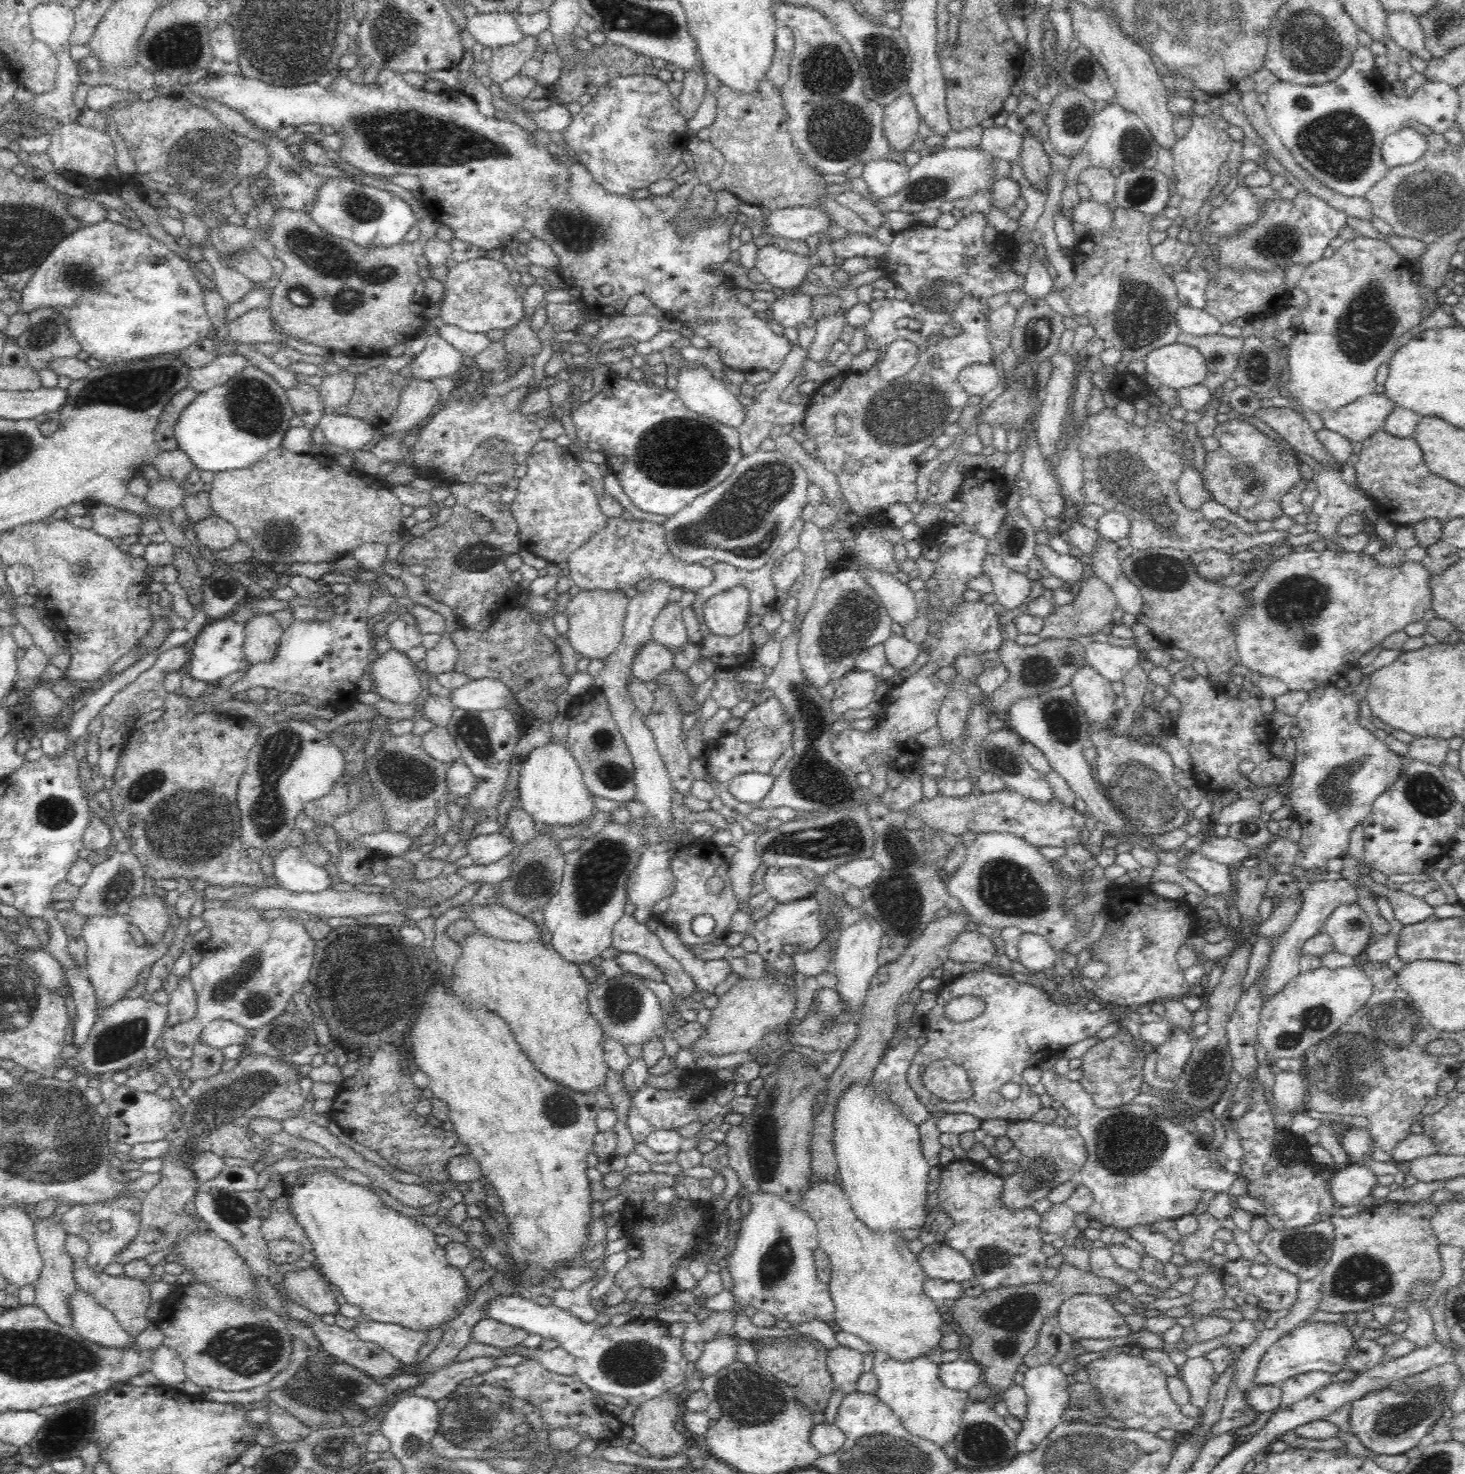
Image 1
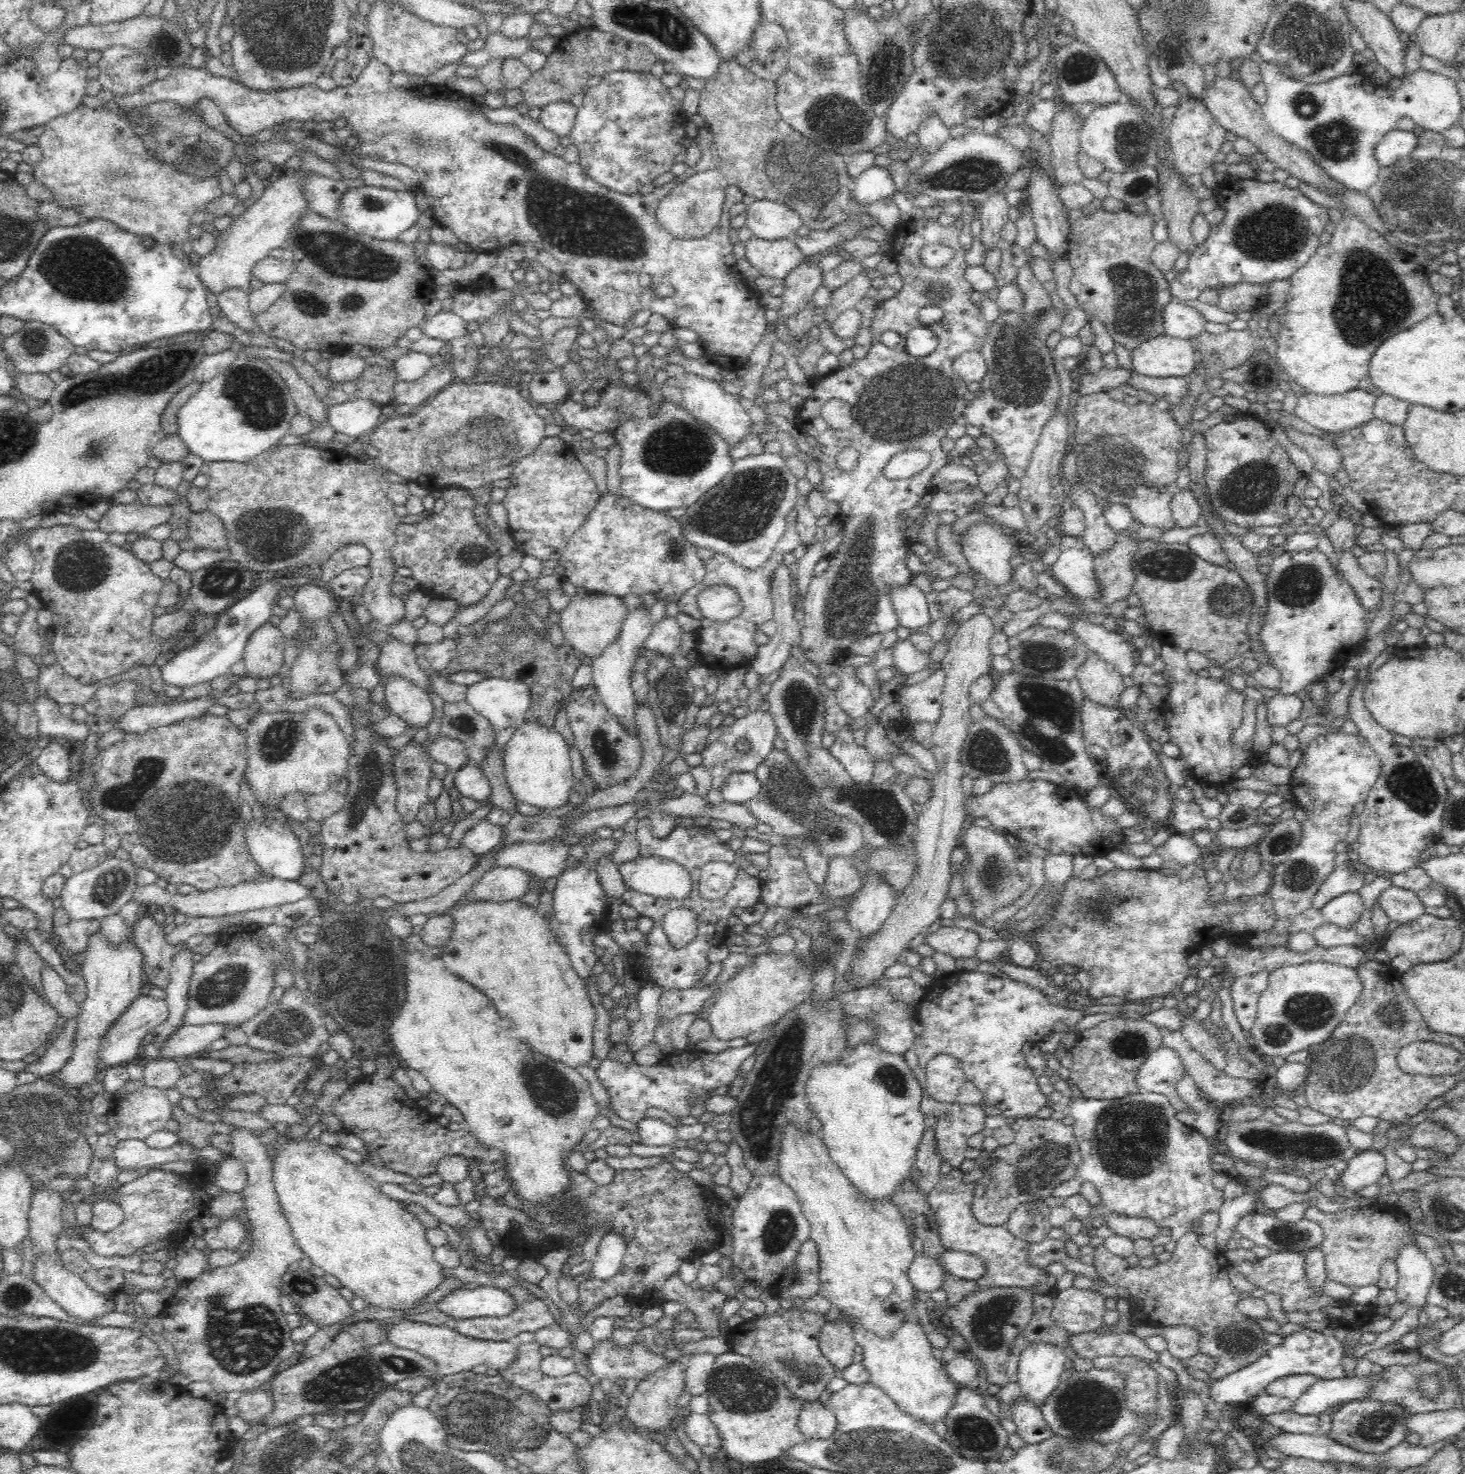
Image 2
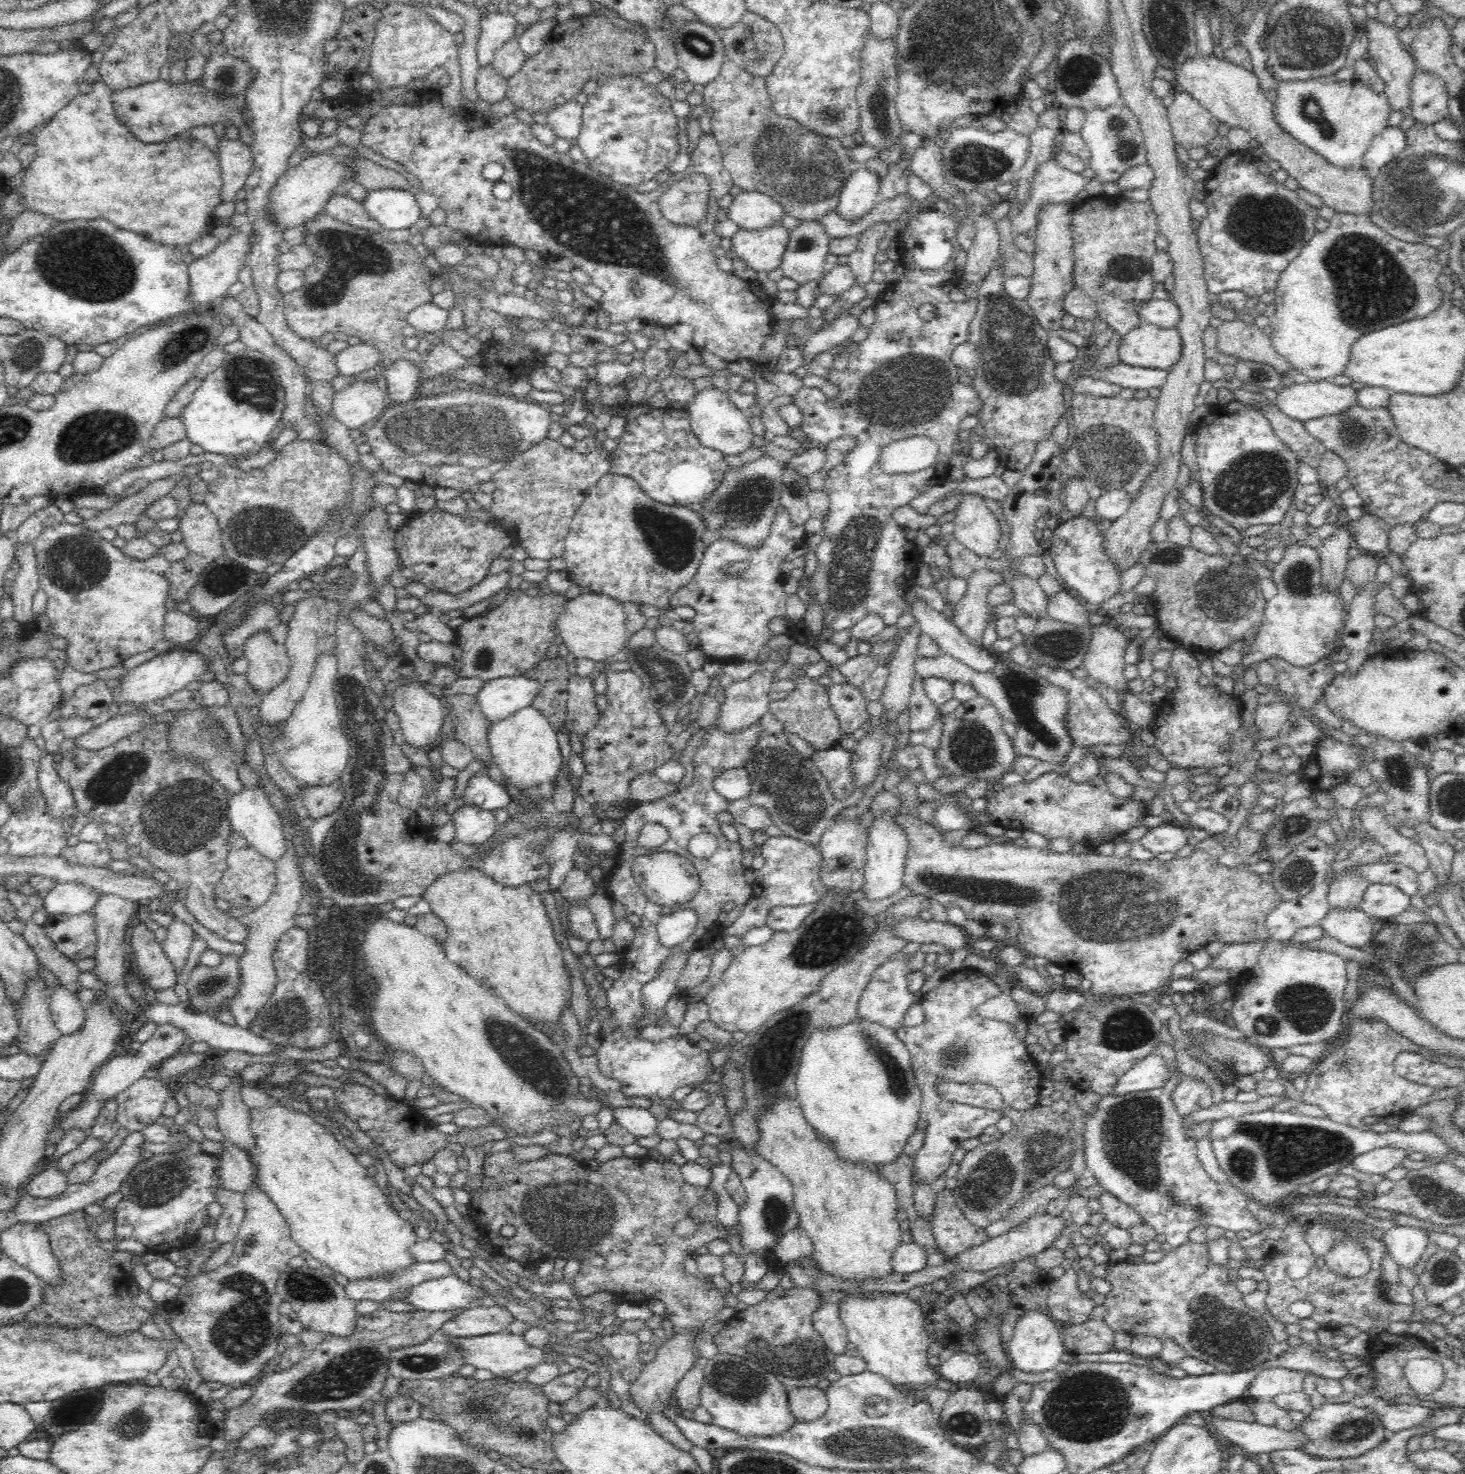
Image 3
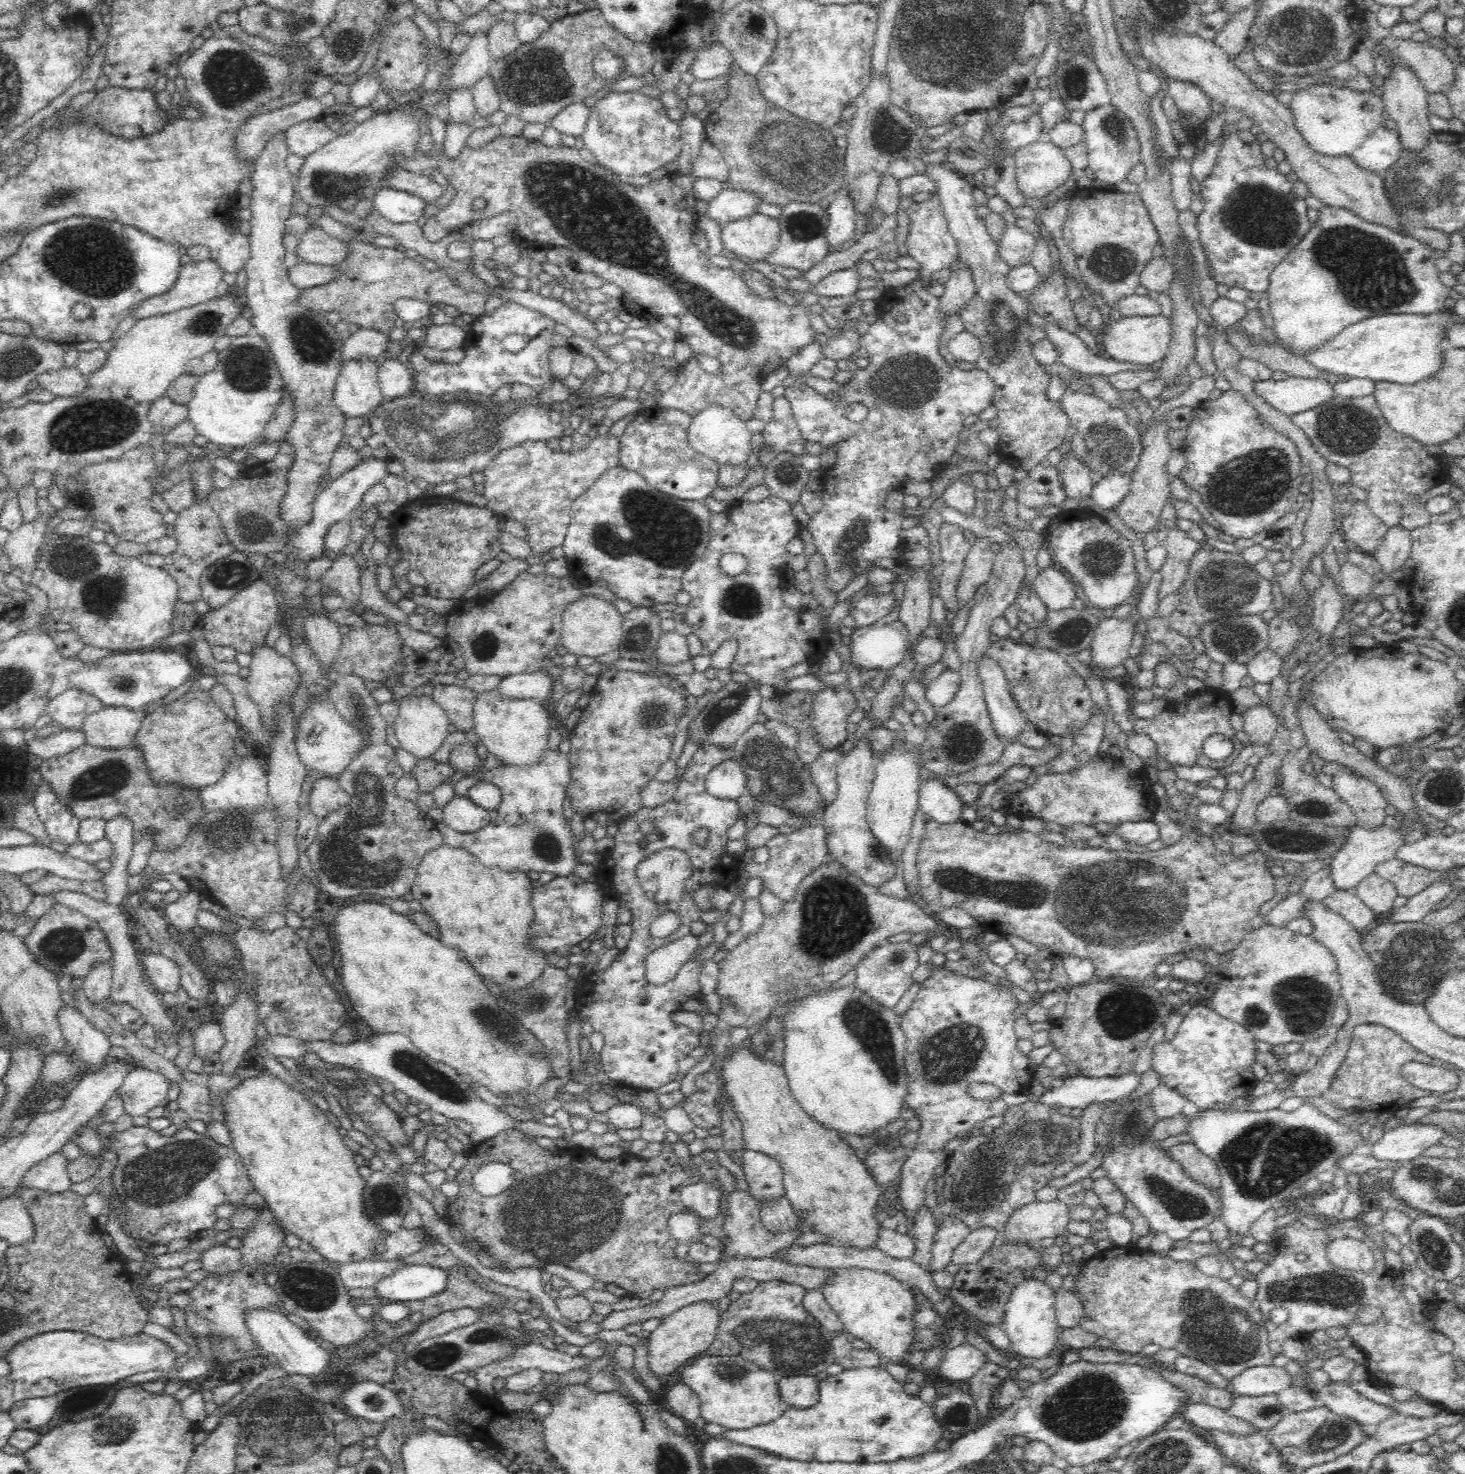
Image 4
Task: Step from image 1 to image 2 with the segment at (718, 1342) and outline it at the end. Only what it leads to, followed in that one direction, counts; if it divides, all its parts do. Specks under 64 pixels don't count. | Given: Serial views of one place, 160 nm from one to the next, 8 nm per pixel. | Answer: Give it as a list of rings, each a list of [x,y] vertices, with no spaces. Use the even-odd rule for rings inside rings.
[[[710,1353],[689,1356],[685,1372],[685,1392],[692,1394],[692,1397],[707,1392],[708,1380],[711,1378],[716,1360],[718,1355]]]

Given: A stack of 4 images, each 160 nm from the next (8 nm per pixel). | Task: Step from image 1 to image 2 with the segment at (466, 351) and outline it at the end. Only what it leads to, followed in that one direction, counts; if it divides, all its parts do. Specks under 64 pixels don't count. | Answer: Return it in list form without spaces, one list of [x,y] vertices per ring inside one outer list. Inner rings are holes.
[[[440,311],[431,319],[423,319],[419,328],[425,334],[424,336],[443,340],[445,343],[470,334],[466,329],[466,323],[452,311]]]

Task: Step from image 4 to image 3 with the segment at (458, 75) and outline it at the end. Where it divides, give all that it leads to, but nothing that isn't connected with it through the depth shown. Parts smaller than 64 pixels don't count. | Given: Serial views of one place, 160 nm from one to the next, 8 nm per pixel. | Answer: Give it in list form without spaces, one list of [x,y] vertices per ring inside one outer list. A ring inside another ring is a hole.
[[[494,13],[482,19],[478,40],[478,63],[486,67],[493,62],[496,50],[514,37],[518,21],[510,13]]]

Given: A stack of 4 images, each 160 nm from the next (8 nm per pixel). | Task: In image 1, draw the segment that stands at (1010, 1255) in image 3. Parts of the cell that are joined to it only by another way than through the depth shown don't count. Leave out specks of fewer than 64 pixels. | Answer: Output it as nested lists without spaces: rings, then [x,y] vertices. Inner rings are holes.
[[[945,1242],[926,1245],[916,1255],[927,1278],[965,1285],[974,1278],[972,1265],[966,1257]]]

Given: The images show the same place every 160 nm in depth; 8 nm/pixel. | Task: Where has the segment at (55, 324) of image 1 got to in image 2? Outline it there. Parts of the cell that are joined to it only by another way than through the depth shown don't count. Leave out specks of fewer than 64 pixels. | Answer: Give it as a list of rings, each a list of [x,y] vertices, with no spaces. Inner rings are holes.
[[[37,320],[24,321],[23,328],[18,333],[3,338],[1,343],[6,356],[13,360],[15,370],[24,374],[47,375],[52,370],[59,370],[60,366],[66,364],[66,360],[75,353],[73,344],[67,338],[49,324]]]

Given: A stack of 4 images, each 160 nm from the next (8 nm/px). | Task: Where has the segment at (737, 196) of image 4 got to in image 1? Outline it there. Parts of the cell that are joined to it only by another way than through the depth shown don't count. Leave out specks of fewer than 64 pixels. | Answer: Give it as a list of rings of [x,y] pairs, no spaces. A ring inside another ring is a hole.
[[[800,205],[766,212],[766,229],[755,246],[766,246],[770,236],[805,241],[808,236],[822,236],[835,226],[831,216],[822,208]]]

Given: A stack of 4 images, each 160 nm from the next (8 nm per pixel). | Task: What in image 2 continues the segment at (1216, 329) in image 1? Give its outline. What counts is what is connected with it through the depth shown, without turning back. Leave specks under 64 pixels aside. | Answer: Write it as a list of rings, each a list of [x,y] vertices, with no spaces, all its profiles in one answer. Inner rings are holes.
[[[1178,300],[1163,308],[1163,325],[1168,336],[1192,339],[1207,330],[1208,322],[1200,311]]]

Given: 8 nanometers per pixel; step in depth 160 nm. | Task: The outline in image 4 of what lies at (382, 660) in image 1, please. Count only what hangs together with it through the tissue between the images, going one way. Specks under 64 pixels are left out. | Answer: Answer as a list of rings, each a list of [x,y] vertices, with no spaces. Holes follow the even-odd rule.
[[[414,693],[402,698],[399,702],[399,713],[393,730],[395,730],[397,739],[401,744],[401,748],[408,750],[410,754],[414,754],[416,758],[428,758],[438,748],[444,738],[448,736],[448,717],[444,709],[430,695],[416,695]]]

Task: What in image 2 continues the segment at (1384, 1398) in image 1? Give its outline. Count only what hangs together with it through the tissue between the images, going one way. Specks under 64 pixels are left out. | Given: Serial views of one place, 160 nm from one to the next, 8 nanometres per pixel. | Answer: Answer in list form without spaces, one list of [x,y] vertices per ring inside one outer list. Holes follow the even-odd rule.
[[[1370,1398],[1358,1399],[1342,1405],[1334,1414],[1328,1436],[1334,1442],[1344,1444],[1357,1452],[1382,1454],[1398,1444],[1406,1443],[1407,1436],[1412,1432],[1408,1429],[1406,1420],[1411,1416],[1414,1415],[1397,1403],[1382,1403]]]

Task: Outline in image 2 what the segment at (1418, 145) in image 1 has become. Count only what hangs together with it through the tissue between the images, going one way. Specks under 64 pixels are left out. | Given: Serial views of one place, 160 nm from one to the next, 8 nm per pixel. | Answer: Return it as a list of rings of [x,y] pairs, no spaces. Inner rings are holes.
[[[1394,129],[1381,138],[1376,145],[1375,155],[1382,169],[1411,155],[1417,149],[1418,136],[1413,131]]]

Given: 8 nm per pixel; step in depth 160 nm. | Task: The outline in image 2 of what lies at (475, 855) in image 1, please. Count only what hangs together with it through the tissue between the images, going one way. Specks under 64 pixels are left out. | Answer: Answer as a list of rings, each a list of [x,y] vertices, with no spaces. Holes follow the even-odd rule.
[[[486,818],[478,821],[465,834],[462,846],[476,856],[493,851],[503,838],[503,827],[492,825]]]

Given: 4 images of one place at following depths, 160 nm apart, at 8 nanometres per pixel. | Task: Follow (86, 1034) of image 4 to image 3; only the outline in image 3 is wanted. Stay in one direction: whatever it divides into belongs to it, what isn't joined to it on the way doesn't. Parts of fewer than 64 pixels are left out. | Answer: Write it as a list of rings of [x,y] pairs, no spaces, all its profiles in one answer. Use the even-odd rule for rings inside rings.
[[[58,984],[52,989],[49,997],[49,1010],[56,1029],[62,1035],[79,1032],[85,1024],[85,1008],[80,1005],[76,994]]]

